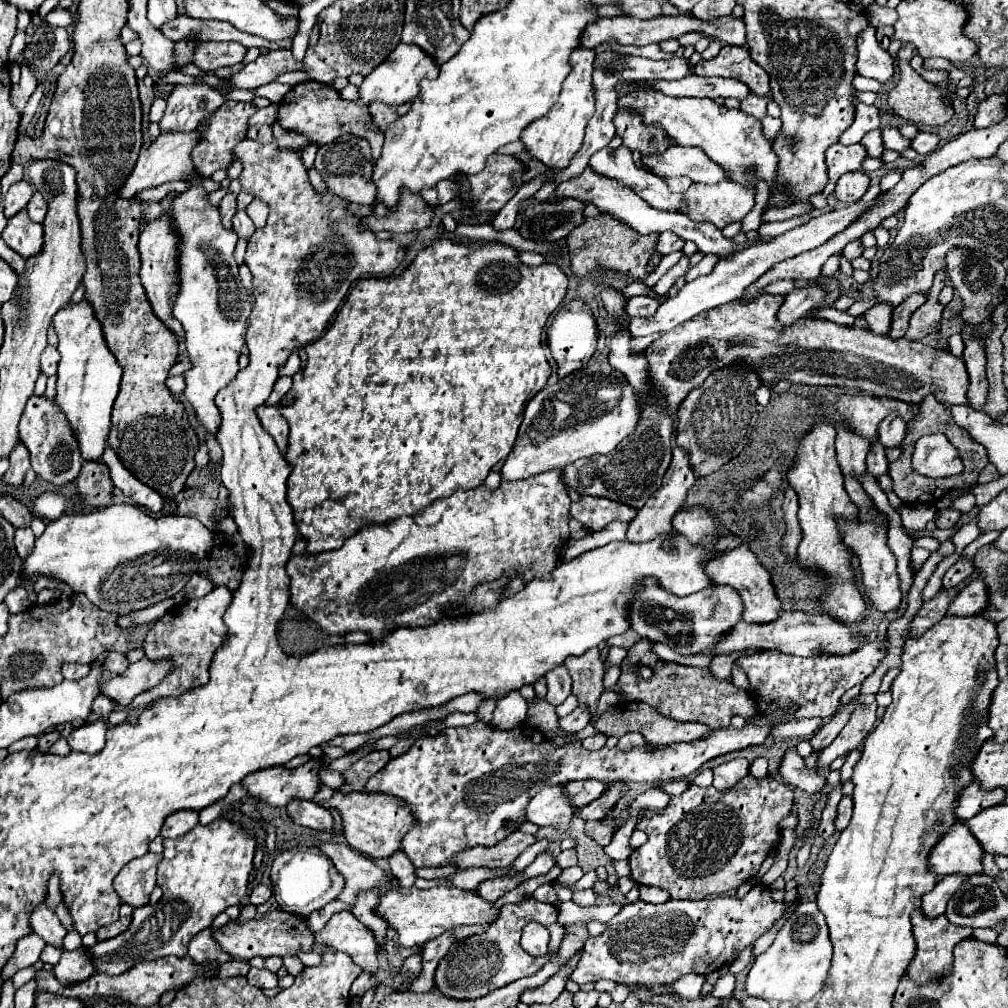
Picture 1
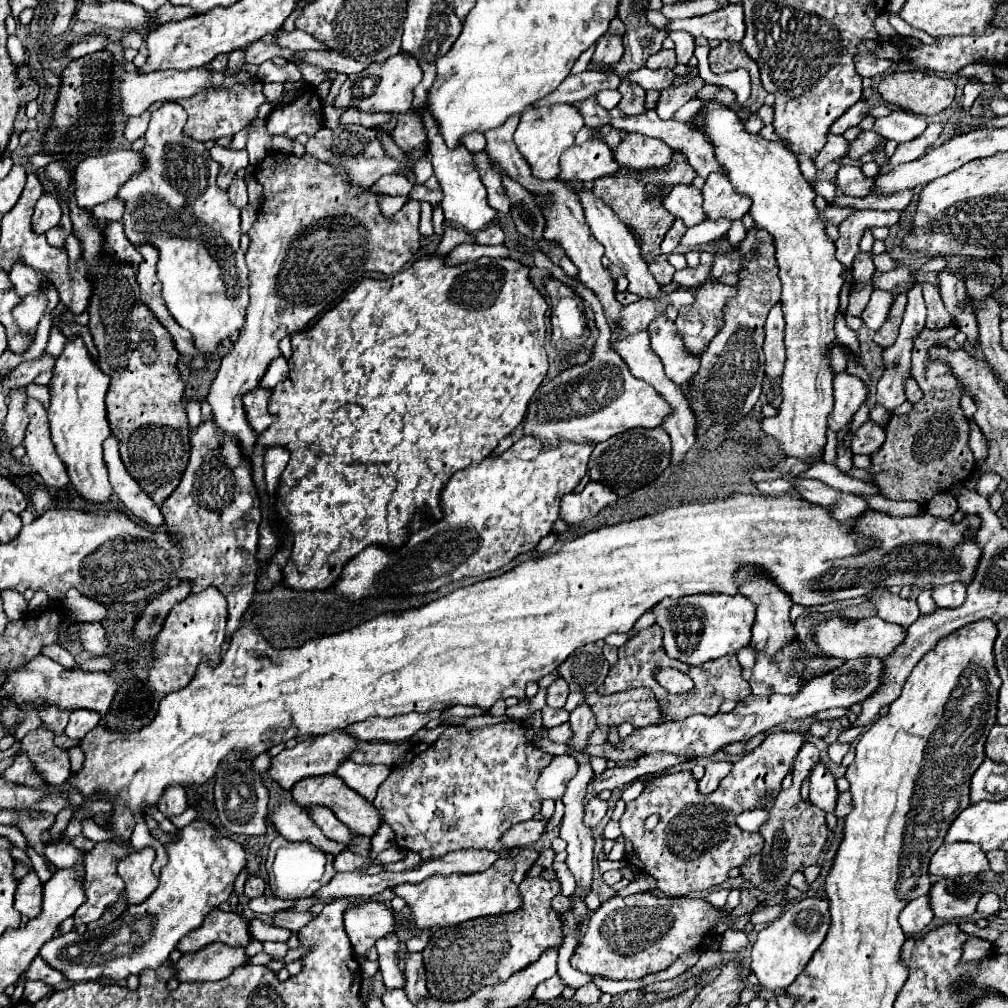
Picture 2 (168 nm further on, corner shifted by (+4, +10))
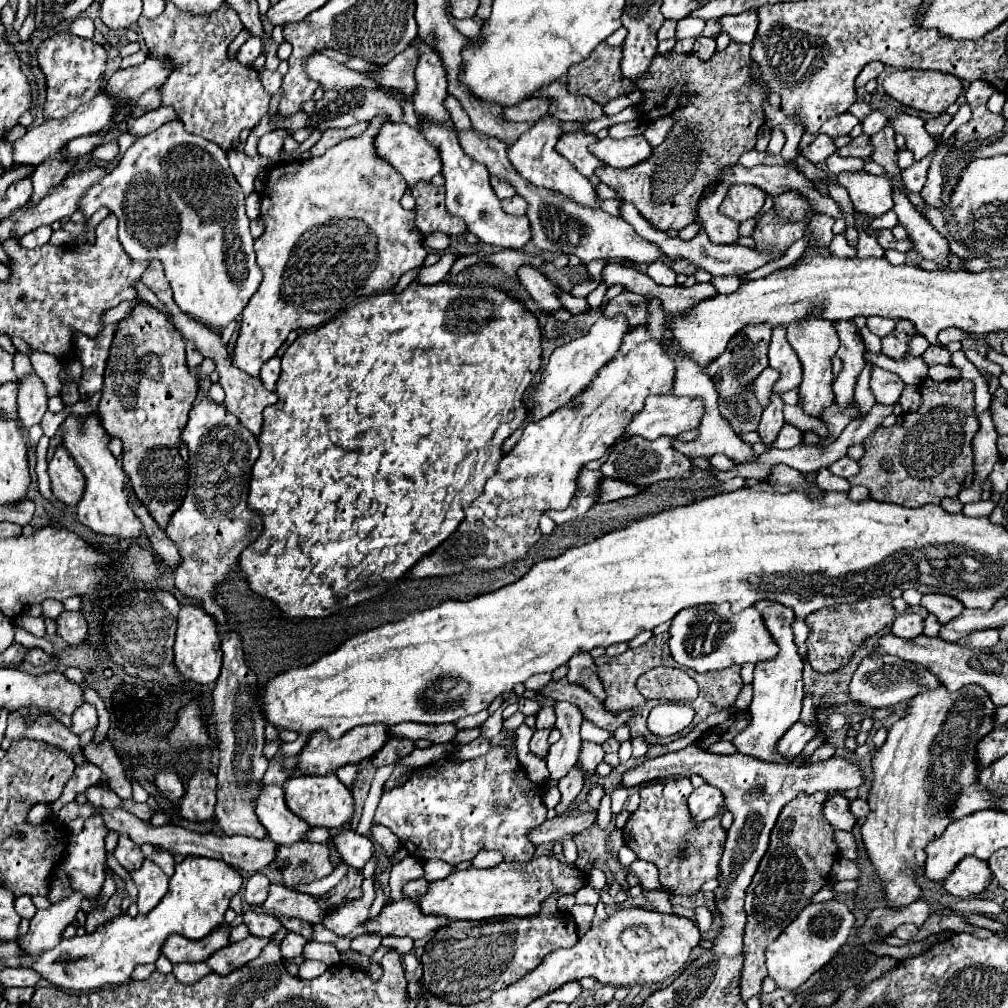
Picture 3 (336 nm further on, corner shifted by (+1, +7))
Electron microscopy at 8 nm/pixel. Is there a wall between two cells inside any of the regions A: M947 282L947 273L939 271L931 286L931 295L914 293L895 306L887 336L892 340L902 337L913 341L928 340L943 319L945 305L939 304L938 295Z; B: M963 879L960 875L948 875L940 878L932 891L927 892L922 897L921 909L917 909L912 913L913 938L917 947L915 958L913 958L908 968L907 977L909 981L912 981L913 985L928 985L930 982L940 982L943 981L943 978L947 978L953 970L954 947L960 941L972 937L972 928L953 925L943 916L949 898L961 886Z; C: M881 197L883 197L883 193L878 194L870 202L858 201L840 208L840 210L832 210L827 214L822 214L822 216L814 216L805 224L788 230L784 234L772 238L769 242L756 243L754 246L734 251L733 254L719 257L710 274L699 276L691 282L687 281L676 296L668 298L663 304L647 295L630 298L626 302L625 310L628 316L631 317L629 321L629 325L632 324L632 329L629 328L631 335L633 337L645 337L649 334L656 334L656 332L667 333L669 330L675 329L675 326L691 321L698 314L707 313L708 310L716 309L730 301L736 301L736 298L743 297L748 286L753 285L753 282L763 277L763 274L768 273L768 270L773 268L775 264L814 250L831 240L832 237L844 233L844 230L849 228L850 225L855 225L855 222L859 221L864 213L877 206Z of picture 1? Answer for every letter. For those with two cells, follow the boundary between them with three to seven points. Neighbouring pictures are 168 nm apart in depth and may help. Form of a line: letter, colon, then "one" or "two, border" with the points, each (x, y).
A: two, border (926, 296), (909, 317), (905, 336)
B: two, border (921, 908), (921, 913), (930, 920), (940, 915), (942, 916)
C: two, border (660, 303), (652, 315), (647, 317), (631, 317)

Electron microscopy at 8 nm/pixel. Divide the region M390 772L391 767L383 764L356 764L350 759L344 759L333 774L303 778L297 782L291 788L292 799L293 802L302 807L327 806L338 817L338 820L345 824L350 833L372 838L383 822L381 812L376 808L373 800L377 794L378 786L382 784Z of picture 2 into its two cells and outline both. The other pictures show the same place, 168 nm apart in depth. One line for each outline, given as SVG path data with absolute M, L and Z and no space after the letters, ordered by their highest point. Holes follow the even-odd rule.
M344 759L337 766L334 774L350 788L359 792L368 802L373 803L378 786L382 784L390 772L391 767L383 764L356 764L350 759Z
M334 773L303 778L291 788L291 794L293 802L296 802L299 806L327 806L353 835L359 834L360 836L372 838L376 832L378 832L378 828L380 828L380 824L383 822L381 812L376 808L374 803L368 802L359 792L356 792L356 790L346 785L345 782Z

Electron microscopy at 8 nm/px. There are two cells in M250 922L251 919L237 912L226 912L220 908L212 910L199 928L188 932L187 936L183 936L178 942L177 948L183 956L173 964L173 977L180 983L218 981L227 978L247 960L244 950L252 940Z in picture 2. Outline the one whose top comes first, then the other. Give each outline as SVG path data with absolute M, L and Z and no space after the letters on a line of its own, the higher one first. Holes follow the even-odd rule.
M215 908L199 928L195 928L195 931L190 931L187 936L182 937L177 948L182 953L190 953L208 944L220 942L233 948L246 949L252 940L250 922L251 919L242 914Z
M214 942L196 952L183 953L173 964L173 977L180 983L222 980L245 964L247 954L244 950Z

